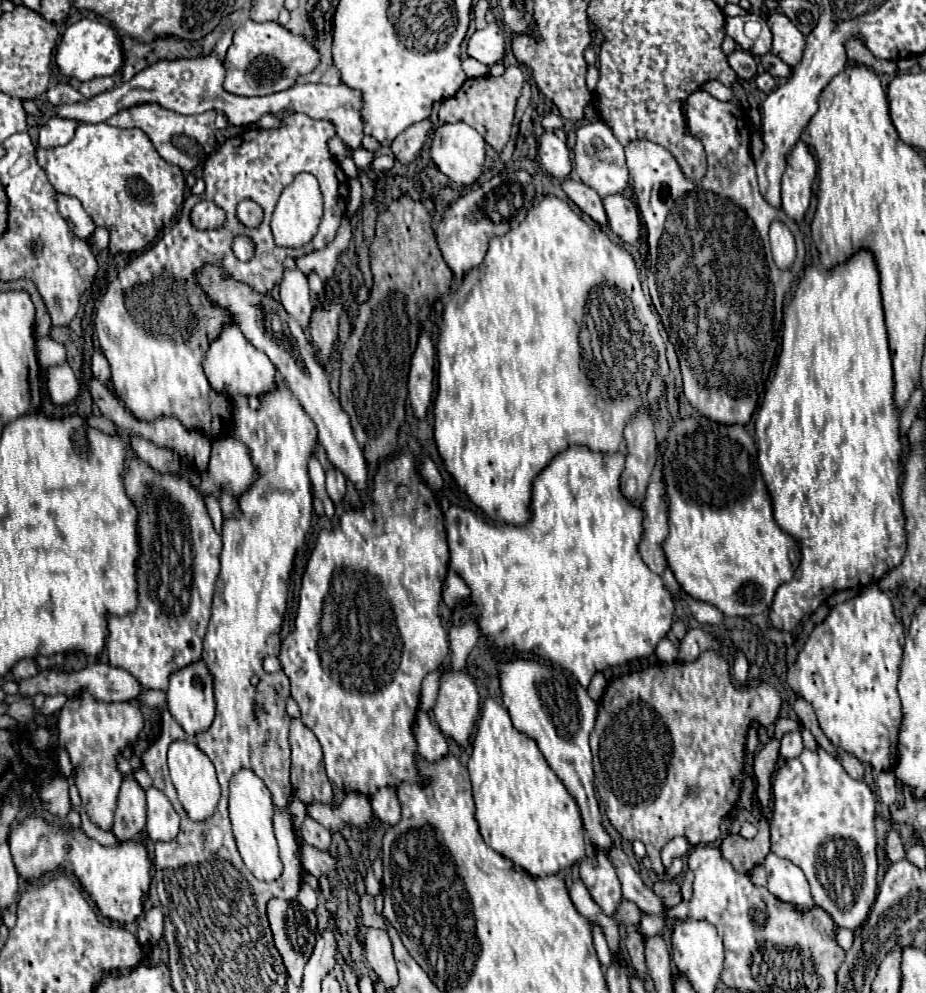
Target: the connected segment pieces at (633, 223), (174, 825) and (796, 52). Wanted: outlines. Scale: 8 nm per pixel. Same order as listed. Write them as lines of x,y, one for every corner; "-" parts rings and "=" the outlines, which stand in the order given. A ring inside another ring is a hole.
615,194
615,196
603,198
603,206
607,212
611,232
617,234
623,242
635,244
641,232
639,212
635,202
623,194
=
147,788
147,834
153,842
169,842
179,832
179,816
167,796
157,788
=
771,14
767,20
771,32
773,32
773,48
771,54
779,56
785,64
791,68
799,64
805,48
805,36
791,24
791,20
785,14

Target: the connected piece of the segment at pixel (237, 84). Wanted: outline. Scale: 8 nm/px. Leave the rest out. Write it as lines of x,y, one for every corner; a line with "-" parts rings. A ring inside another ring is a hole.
247,20
245,24
241,24
235,30
233,44
227,50
227,56
225,56
227,76
225,76
223,88
231,94
237,94
237,96
267,96
267,94
291,88
295,84
295,78
303,76
303,74
309,74
317,66
317,62
319,62
317,50
311,44
307,44
303,36
293,36
289,30
279,26
277,22
259,24
259,22

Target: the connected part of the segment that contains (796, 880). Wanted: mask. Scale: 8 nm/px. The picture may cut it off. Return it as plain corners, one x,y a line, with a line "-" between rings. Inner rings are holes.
769,852
769,856
765,858
765,870
767,870
767,890
773,896
777,896
785,904
791,904
801,914
807,914
813,908
805,874
795,864

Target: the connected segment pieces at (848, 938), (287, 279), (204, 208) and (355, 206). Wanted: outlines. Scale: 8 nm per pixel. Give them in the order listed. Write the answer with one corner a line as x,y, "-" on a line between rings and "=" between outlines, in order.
835,928
835,942
843,950
849,950
851,944
853,944
853,932
851,930
839,930
839,928
=
285,270
279,282
279,296
287,314
297,318
301,326
307,326
313,302
305,274
299,270
=
201,200
191,210
191,222
193,222
193,226
197,230
223,228
223,224
225,224
225,212
217,204
213,204
209,200
=
355,176
349,180
349,208
347,208
347,212
353,216
359,212
359,206
361,206
361,182
359,182
359,176

